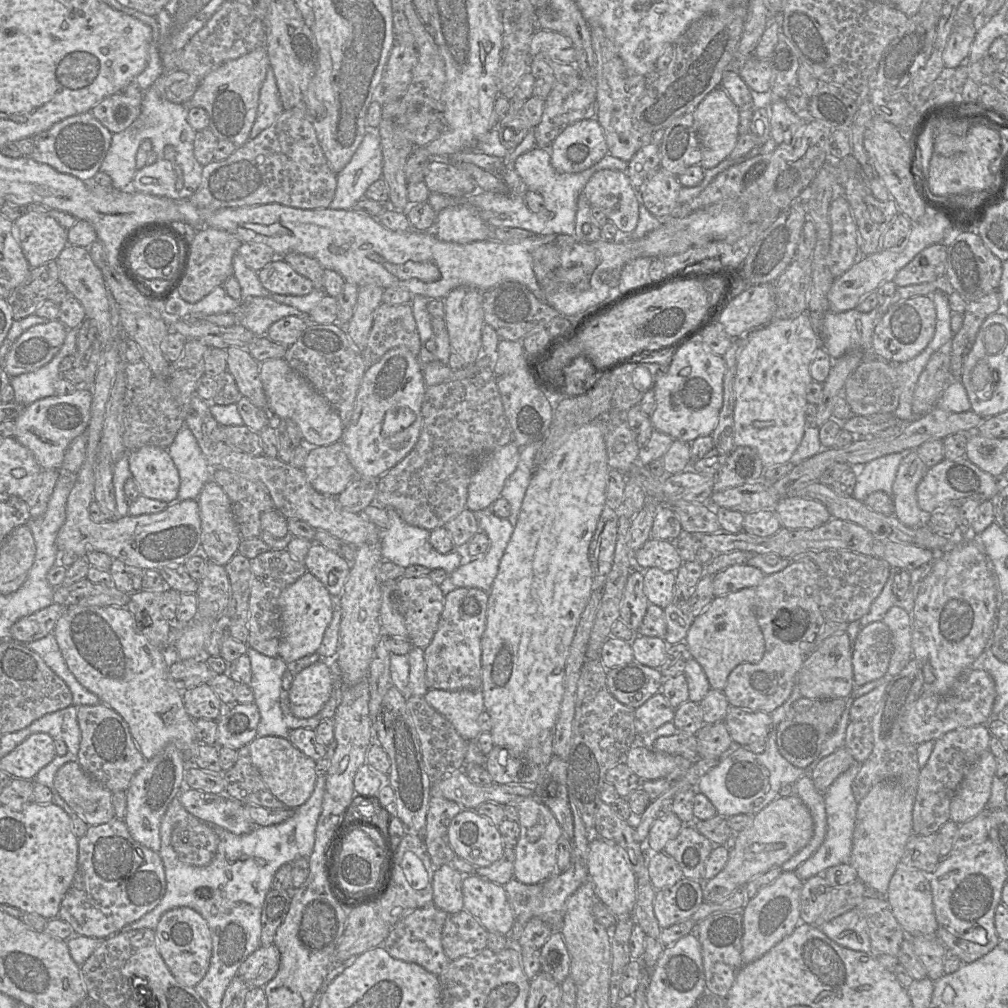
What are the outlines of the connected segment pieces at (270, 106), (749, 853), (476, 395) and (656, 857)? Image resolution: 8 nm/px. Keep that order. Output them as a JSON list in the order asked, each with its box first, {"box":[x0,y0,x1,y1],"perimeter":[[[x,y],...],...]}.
[{"box":[249,66,284,140],"perimeter":[[[269,66],[266,78],[262,83],[258,109],[249,140],[257,137],[263,130],[272,125],[283,113],[284,108],[278,91],[273,69]]]},{"box":[703,795,814,902],"perimeter":[[[796,795],[778,796],[754,815],[752,824],[736,834],[736,842],[729,850],[724,868],[703,883],[704,901],[724,902],[735,889],[746,885],[752,878],[763,874],[784,862],[804,848],[813,836],[814,822],[808,807]]]},{"box":[372,368,513,531],"perimeter":[[[486,368],[473,377],[426,388],[422,428],[412,451],[378,478],[372,506],[393,508],[411,526],[428,531],[444,527],[466,508],[468,485],[480,461],[513,441],[494,373]]]},{"box":[647,850,684,890],"perimeter":[[[647,850],[647,868],[650,881],[656,890],[670,887],[684,877],[677,861],[664,851]]]}]

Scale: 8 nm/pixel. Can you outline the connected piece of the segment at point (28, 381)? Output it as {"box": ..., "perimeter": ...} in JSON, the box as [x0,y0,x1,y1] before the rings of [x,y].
{"box":[10,329,78,406],"perimeter":[[[68,329],[60,350],[49,363],[33,372],[10,378],[14,389],[14,401],[24,406],[56,395],[57,385],[63,379],[59,370],[60,363],[66,356],[75,352],[78,329]]]}

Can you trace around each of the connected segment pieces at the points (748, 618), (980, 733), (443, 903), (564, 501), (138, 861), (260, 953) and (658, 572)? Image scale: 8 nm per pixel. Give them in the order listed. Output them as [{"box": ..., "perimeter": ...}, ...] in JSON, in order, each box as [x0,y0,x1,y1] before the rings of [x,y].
[{"box":[685,587,765,691],"perimeter":[[[749,587],[715,597],[688,630],[685,643],[703,668],[712,689],[723,691],[735,667],[758,663],[764,655],[765,641],[756,619],[755,596],[755,588]]]},{"box":[913,724,990,835],"perimeter":[[[987,724],[959,728],[949,731],[935,741],[928,762],[919,772],[919,782],[913,806],[913,832],[919,835],[935,834],[946,822],[950,821],[950,804],[965,774],[980,758],[981,754],[990,750],[990,732]]]},{"box":[433,864,464,915],"perimeter":[[[449,864],[436,869],[433,877],[433,905],[448,915],[463,911],[463,879],[464,875]]]},{"box":[481,421,610,756],"perimeter":[[[607,421],[591,422],[579,427],[571,433],[568,439],[549,458],[535,468],[520,508],[517,523],[501,558],[498,573],[489,592],[486,626],[481,638],[484,707],[491,718],[492,730],[490,733],[494,745],[507,749],[511,756],[520,756],[530,746],[530,742],[535,737],[545,730],[553,730],[560,711],[564,694],[564,676],[569,649],[580,616],[586,608],[592,593],[593,571],[589,561],[589,546],[606,505],[606,489],[610,467],[605,445],[604,423],[607,423]]]},{"box":[58,818,166,939],"perimeter":[[[114,818],[105,824],[89,826],[86,833],[78,839],[77,870],[70,888],[68,889],[67,893],[61,901],[58,918],[69,923],[72,926],[75,935],[106,939],[121,931],[125,926],[139,920],[145,914],[157,907],[165,893],[165,890],[166,878],[164,867],[161,858],[159,857],[159,854],[135,841],[131,837],[125,822],[121,819]]]},{"box":[237,945,280,987],"perimeter":[[[260,945],[240,965],[237,975],[249,986],[264,987],[277,974],[280,967],[280,953],[274,945]]]},{"box":[643,567,675,609],"perimeter":[[[651,567],[643,570],[644,592],[649,604],[665,609],[673,600],[675,572],[665,572],[660,568]]]}]

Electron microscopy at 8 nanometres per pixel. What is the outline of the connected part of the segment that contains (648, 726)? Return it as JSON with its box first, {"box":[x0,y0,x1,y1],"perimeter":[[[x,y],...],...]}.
{"box":[634,692,675,737],"perimeter":[[[658,692],[634,710],[634,725],[638,737],[655,731],[667,722],[672,722],[675,709],[665,696]]]}

